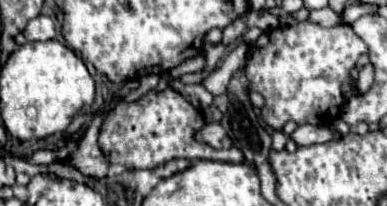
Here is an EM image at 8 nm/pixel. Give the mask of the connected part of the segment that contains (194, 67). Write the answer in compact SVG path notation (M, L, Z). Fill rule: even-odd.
M197 55L197 57L191 57L191 59L183 61L179 67L173 67L173 69L169 71L169 75L171 75L173 79L179 79L179 77L185 75L185 73L195 73L195 71L201 71L201 69L205 69L205 57L203 57L203 55Z

